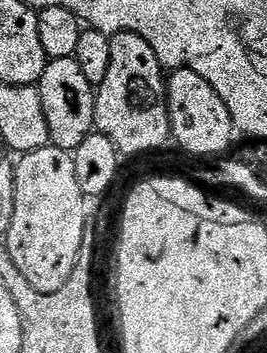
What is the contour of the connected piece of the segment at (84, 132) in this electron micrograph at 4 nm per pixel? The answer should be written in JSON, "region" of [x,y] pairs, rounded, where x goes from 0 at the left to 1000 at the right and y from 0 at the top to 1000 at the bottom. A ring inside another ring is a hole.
{"region":[[[281,161],[199,164],[157,204],[142,235],[157,272],[157,309],[172,314],[172,351],[187,363],[184,405],[236,425],[281,431],[292,408],[360,368],[363,246],[322,227],[307,193],[292,193]]]}

